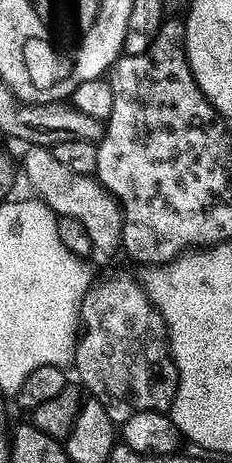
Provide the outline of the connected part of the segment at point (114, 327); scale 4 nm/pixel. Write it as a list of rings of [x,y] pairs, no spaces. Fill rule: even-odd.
[[[109,273],[102,281],[94,280],[90,284],[88,291],[85,293],[85,298],[81,300],[79,336],[77,338],[77,349],[73,352],[72,364],[77,365],[77,373],[81,376],[82,381],[80,381],[80,384],[87,390],[88,396],[94,397],[99,403],[103,403],[103,411],[107,411],[107,415],[111,415],[114,423],[125,422],[136,412],[172,410],[173,401],[177,398],[177,364],[173,362],[173,352],[169,349],[169,329],[165,325],[161,313],[153,306],[153,301],[149,297],[146,286],[142,282],[140,285],[129,273]]]

